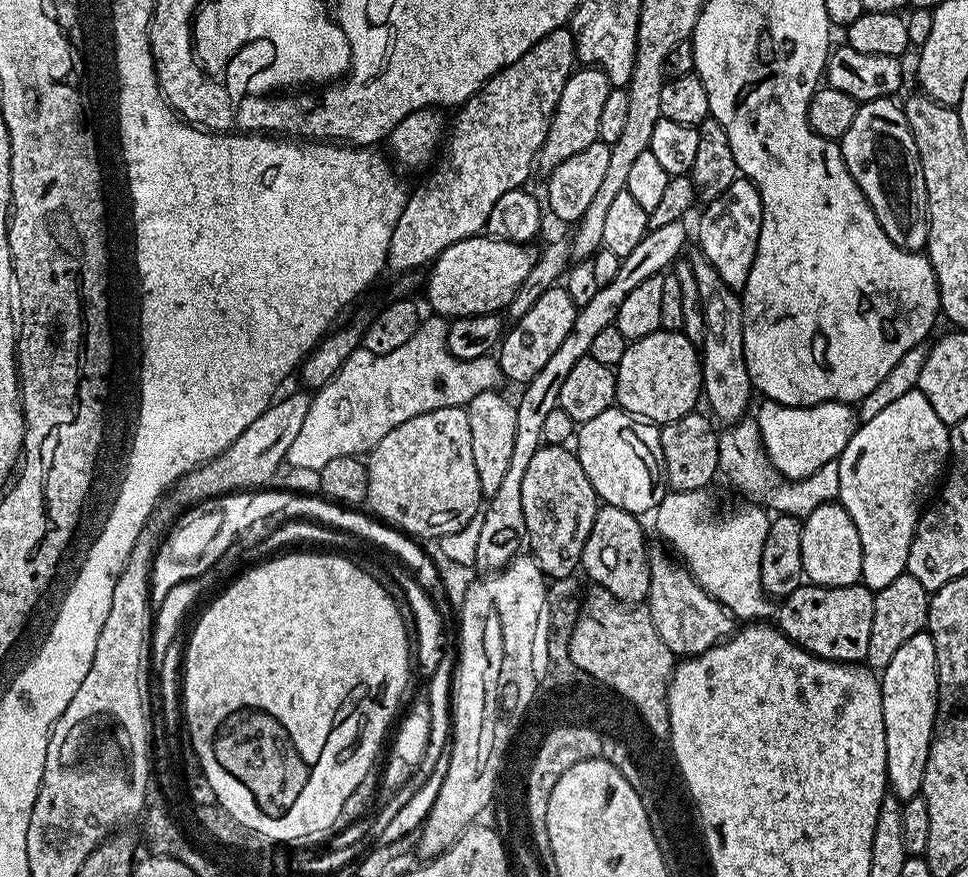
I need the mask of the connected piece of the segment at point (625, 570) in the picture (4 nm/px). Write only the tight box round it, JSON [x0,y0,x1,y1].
[583,504,650,606]

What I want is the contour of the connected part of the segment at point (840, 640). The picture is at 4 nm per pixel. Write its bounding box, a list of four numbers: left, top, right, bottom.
[778,582,875,664]

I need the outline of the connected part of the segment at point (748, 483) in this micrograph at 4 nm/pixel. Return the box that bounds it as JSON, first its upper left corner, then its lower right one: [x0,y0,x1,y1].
[718,418,839,518]

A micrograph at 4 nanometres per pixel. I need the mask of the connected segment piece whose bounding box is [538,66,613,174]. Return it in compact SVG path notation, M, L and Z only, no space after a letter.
M580 66L570 74L566 87L562 89L562 98L558 98L558 106L550 122L546 142L538 157L538 168L541 168L544 174L550 174L556 167L561 166L562 162L586 150L591 143L599 141L598 126L602 109L612 90L613 86L601 68Z

